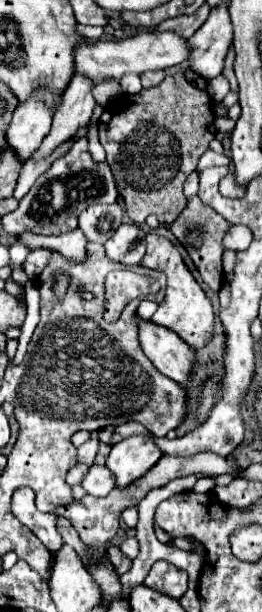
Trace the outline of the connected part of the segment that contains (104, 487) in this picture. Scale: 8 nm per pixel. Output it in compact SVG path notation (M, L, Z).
M92 464L90 472L82 480L82 486L92 496L106 496L116 488L116 476L106 466Z

